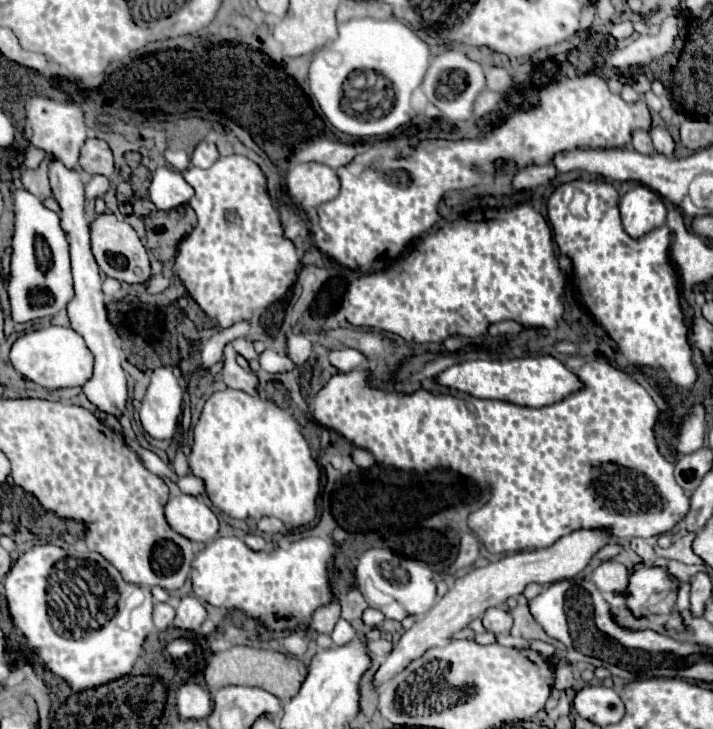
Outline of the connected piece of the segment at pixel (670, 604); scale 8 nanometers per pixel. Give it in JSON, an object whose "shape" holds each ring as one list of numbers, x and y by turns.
{"shape":[[637,566,629,578,629,596,625,600,635,616,643,616,647,612,669,614,675,608,675,596,677,596,677,584,671,580,671,576,665,572,665,568]]}

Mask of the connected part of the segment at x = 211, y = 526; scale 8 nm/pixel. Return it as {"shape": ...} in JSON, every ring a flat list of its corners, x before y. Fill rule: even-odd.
{"shape":[[179,494,167,502,165,518,177,534,191,542,209,542,219,530,217,516,209,510,209,506,187,494]]}

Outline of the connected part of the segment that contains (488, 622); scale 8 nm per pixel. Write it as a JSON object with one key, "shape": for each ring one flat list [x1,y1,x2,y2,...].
{"shape":[[489,608,483,614,483,626,487,632,507,634,513,626,513,618,511,618,509,610,505,610,505,608]]}

